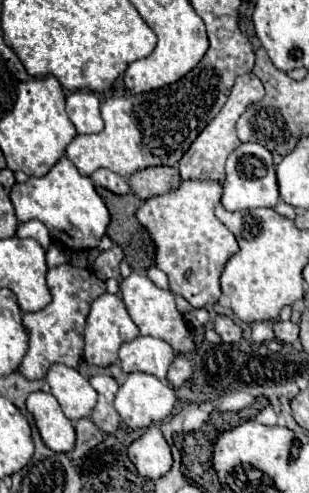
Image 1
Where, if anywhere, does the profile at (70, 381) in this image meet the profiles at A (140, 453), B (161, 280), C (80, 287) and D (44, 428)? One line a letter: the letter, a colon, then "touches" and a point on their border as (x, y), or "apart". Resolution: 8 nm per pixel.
A: apart
B: apart
C: touches (58, 363)
D: touches (61, 407)

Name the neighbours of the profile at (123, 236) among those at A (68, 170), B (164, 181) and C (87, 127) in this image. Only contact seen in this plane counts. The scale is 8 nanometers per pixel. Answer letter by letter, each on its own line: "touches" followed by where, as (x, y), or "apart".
A: touches (105, 207)
B: touches (136, 195)
C: apart

